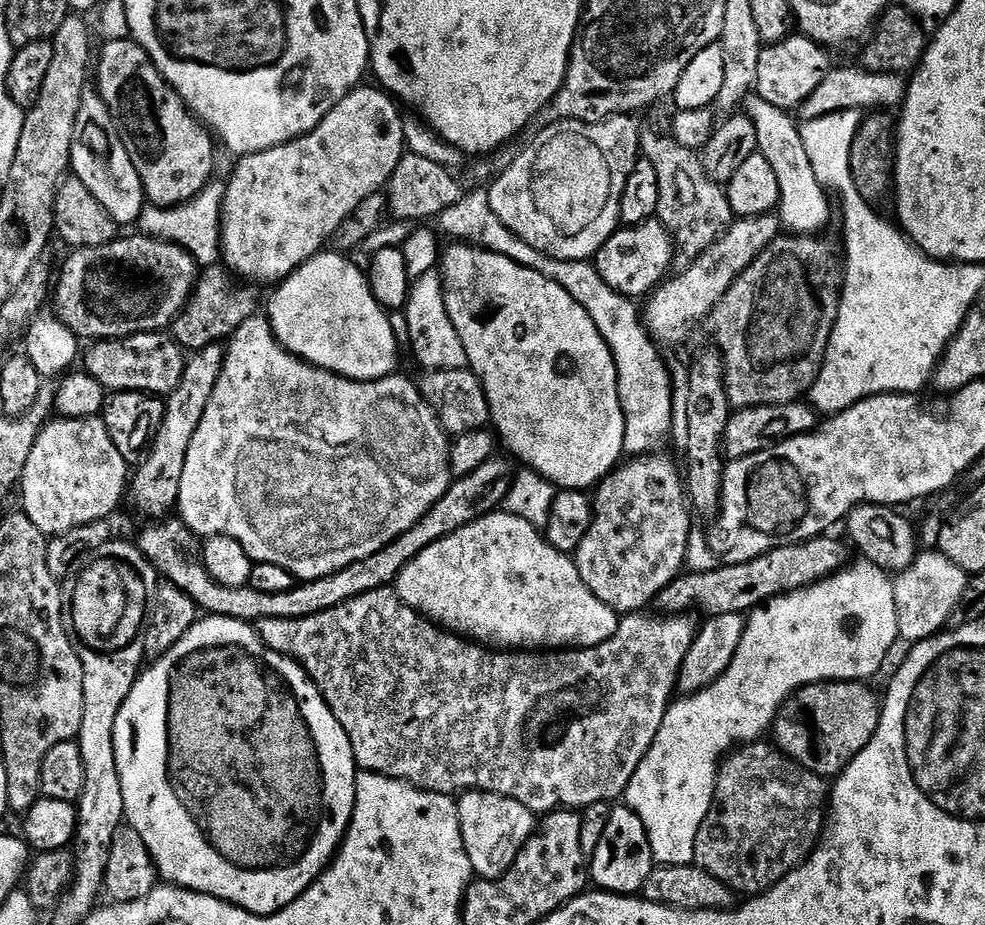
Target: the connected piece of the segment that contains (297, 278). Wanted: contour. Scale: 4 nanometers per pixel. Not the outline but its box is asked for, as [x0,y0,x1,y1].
[266,250,398,380]

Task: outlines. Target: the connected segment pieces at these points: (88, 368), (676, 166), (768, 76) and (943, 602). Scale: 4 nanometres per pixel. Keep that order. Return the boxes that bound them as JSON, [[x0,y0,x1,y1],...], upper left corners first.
[[82,332,186,398],[639,119,734,261],[755,34,834,110],[894,551,969,646]]

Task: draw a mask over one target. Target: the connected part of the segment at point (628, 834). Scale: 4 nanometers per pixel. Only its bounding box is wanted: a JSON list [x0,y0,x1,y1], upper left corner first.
[590,806,654,894]

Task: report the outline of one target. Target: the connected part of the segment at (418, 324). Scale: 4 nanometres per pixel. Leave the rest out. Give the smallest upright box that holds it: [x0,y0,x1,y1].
[403,270,468,371]

